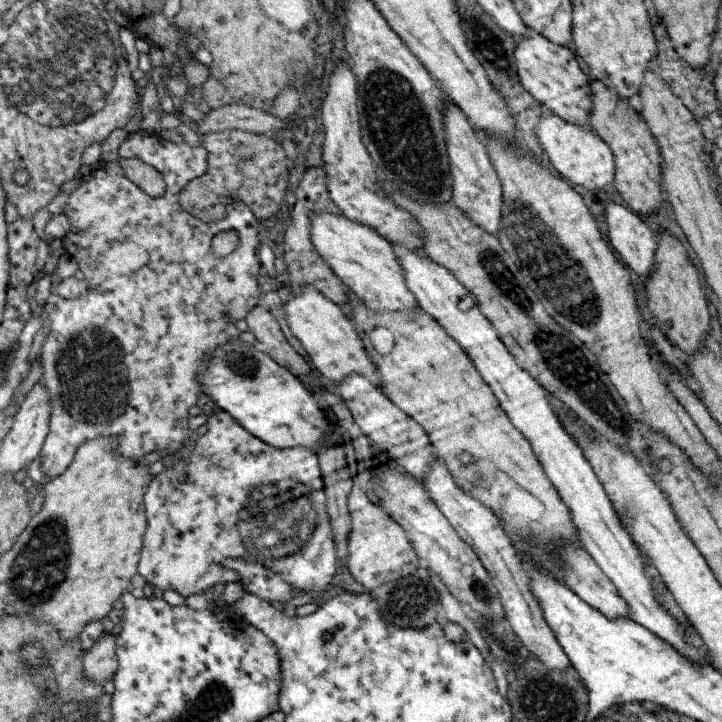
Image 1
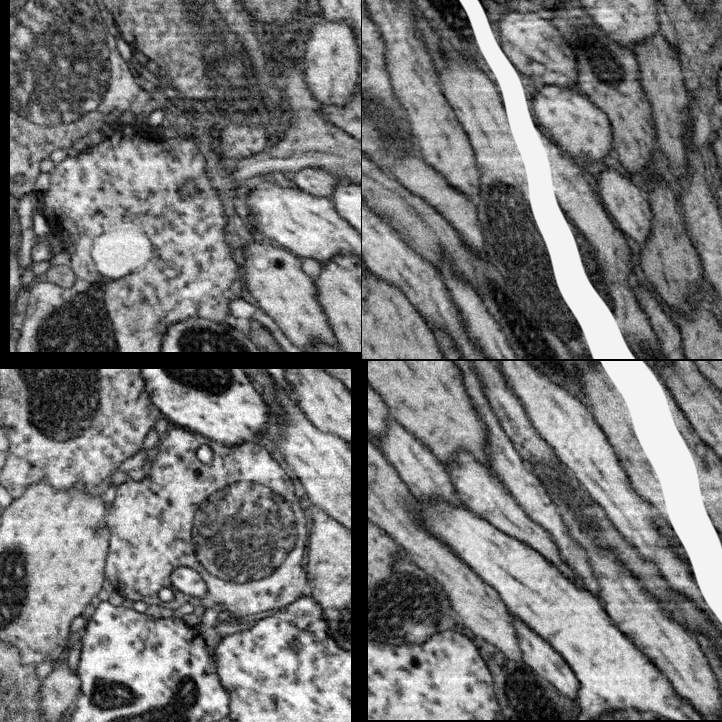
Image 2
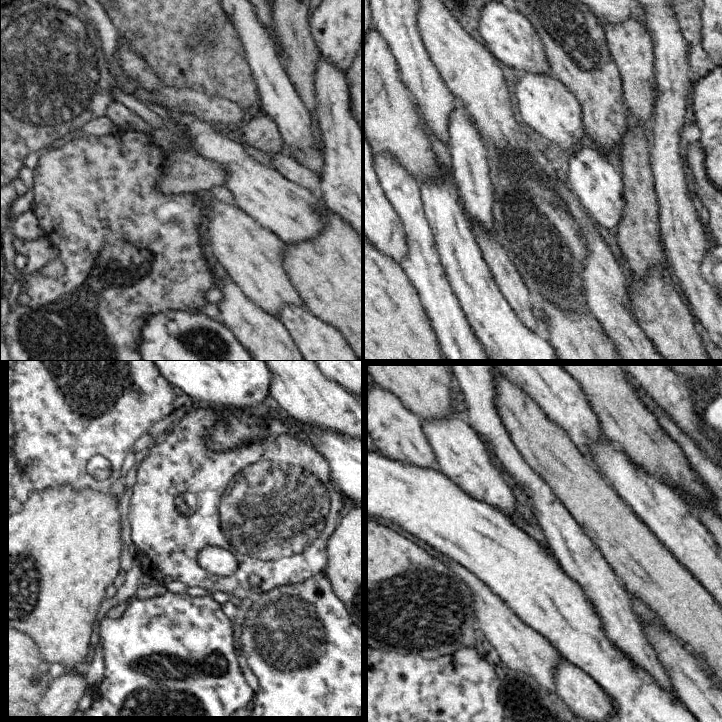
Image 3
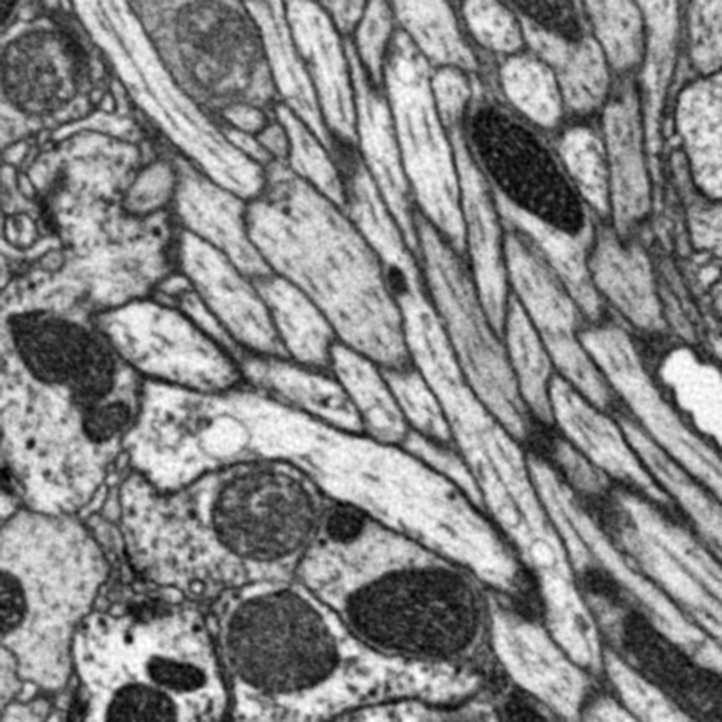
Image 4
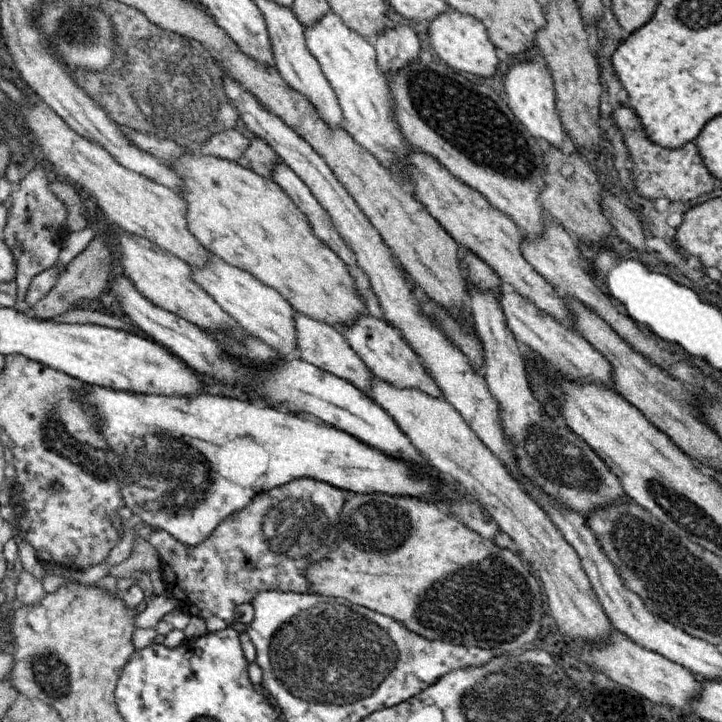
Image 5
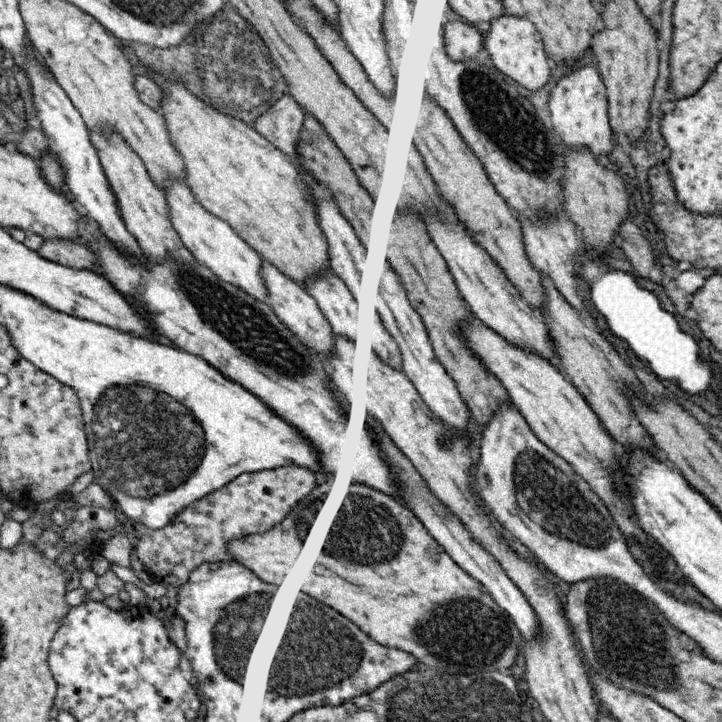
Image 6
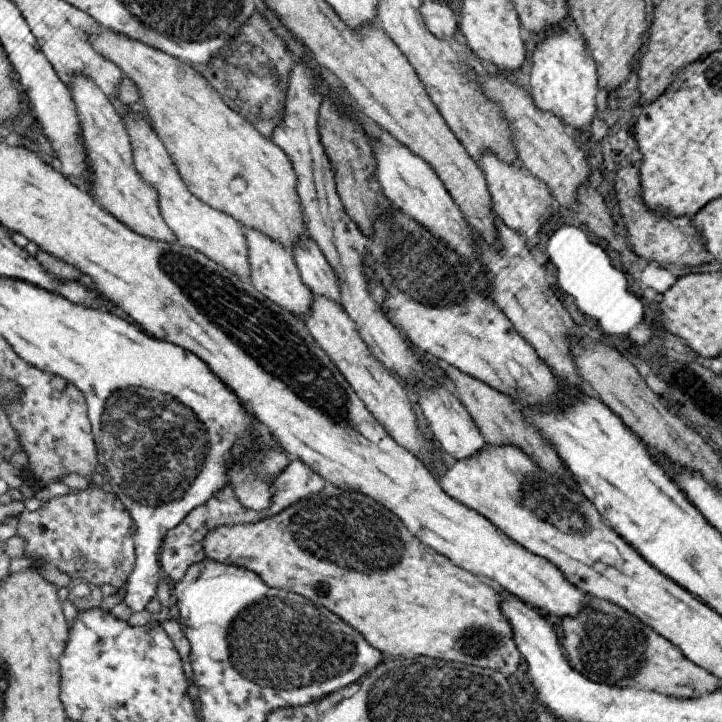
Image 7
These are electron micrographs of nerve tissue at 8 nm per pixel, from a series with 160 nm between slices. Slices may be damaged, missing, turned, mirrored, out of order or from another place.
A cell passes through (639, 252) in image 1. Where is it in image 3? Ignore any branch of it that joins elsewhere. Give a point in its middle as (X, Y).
(599, 187)

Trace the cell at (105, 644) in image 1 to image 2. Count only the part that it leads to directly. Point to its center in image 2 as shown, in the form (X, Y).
(62, 688)

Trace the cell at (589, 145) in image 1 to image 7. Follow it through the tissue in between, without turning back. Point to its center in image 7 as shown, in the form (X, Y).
(489, 23)

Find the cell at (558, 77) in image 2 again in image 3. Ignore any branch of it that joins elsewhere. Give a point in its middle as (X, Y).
(511, 39)

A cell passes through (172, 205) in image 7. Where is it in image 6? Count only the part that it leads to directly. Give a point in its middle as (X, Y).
(213, 243)

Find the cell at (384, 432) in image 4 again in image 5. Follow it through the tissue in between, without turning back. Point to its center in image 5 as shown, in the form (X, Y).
(320, 345)

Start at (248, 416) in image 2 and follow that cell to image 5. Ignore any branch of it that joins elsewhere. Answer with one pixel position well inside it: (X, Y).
(95, 355)

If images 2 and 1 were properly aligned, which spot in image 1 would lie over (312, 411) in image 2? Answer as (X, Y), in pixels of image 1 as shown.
(338, 397)

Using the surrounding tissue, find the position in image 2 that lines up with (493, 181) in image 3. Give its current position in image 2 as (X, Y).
(482, 184)

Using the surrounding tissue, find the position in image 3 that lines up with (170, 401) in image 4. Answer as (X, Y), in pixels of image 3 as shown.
(178, 395)

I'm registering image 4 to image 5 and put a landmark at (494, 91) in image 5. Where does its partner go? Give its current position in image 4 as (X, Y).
(539, 119)

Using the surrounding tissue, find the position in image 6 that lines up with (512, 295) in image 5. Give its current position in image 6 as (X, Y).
(530, 325)

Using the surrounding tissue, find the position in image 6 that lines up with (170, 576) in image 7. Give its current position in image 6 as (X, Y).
(163, 574)

